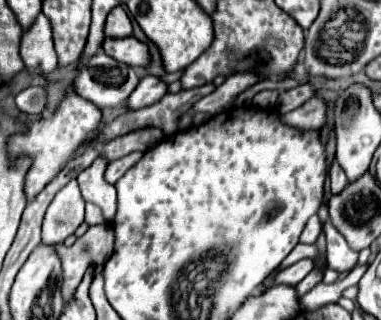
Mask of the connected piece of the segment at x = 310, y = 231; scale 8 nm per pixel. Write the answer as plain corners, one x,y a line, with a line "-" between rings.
315,214
315,216
309,218
309,222
307,222
307,226
305,226
303,234
301,234
301,244
315,244
319,234
321,234
321,220

